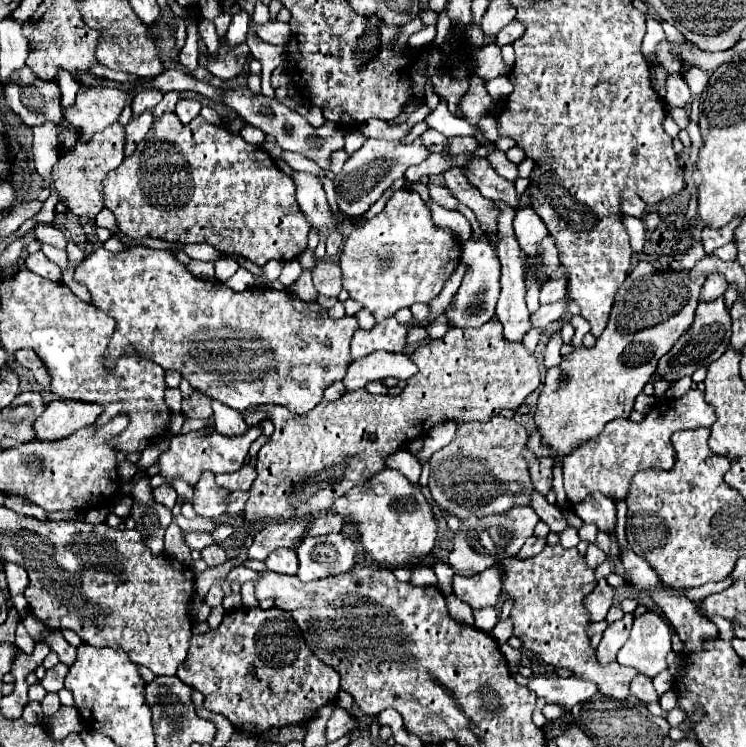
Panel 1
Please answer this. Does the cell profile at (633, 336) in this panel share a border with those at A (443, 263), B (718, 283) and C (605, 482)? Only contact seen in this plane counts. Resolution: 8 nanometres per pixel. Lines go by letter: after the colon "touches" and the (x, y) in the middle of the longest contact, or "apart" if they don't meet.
A: apart
B: touches (700, 289)
C: touches (595, 439)

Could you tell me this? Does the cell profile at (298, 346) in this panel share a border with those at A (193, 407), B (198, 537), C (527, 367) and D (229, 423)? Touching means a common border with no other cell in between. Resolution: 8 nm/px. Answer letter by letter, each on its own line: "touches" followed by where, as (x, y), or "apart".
A: touches (203, 394)
B: apart
C: touches (282, 406)
D: touches (226, 405)

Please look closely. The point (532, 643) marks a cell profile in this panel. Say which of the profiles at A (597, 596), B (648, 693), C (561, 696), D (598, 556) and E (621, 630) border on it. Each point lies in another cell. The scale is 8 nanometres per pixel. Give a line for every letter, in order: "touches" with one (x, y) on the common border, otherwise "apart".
A: touches (582, 602)
B: touches (630, 683)
C: touches (588, 680)
D: touches (587, 564)
E: touches (601, 664)

